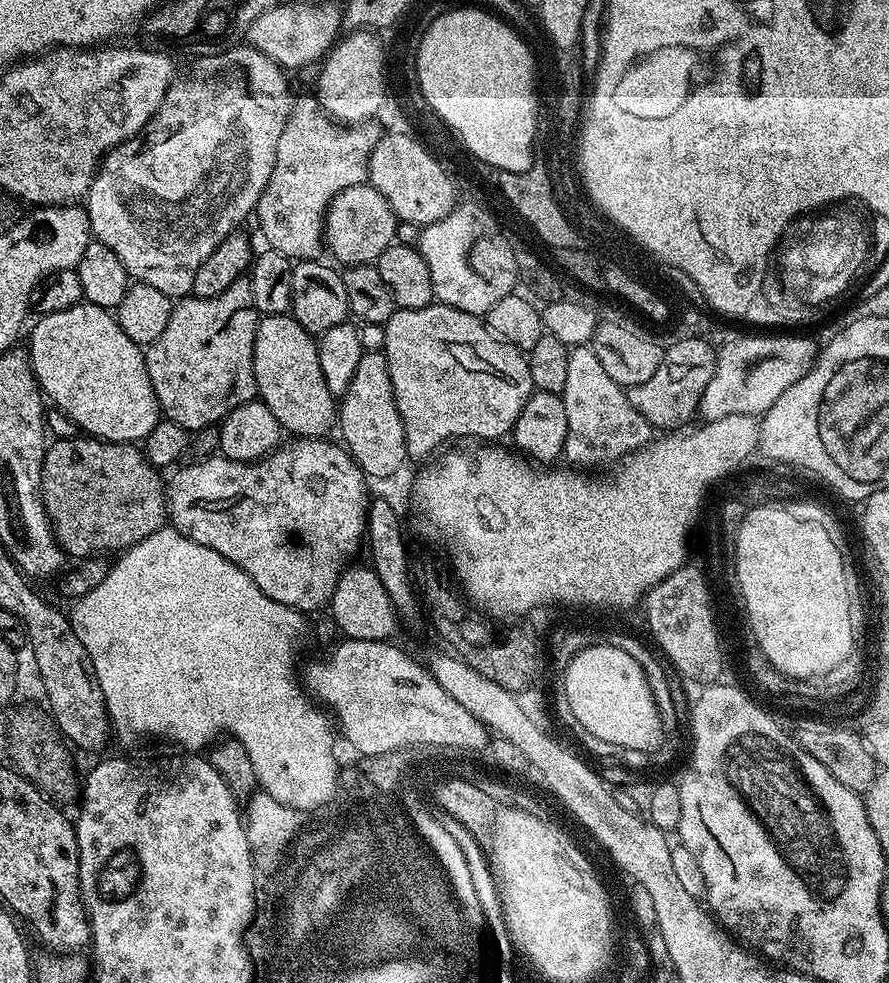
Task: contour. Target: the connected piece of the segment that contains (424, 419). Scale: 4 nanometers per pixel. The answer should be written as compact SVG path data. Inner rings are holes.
M439 302L418 310L397 308L384 325L384 333L386 342L383 353L390 366L394 402L402 418L406 450L413 461L431 457L447 445L444 444L447 440L460 442L463 436L477 436L480 442L496 442L501 439L499 436L507 437L511 433L518 414L522 414L522 406L526 406L534 391L528 358L513 344L493 336L479 315Z

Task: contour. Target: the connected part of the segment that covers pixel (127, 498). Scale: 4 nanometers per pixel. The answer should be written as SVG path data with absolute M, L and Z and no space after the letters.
M87 434L69 440L53 439L44 453L40 495L44 498L44 508L54 518L56 541L69 553L77 552L77 557L88 558L95 553L92 551L96 548L96 536L108 536L108 548L115 554L150 538L150 534L169 523L166 480L160 476L163 475L135 443L116 444Z

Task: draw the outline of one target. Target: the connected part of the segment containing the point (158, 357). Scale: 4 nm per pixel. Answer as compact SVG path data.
M247 278L234 281L214 298L189 295L173 307L166 330L162 330L162 334L158 334L158 338L154 338L154 342L143 349L146 370L150 374L163 419L173 420L193 433L199 428L219 425L229 412L257 399L254 338L260 318L261 313L257 312L254 302L254 290Z

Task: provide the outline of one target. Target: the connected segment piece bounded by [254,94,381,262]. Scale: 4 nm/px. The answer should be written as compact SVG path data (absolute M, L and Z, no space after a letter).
M308 94L295 101L286 130L278 138L278 154L270 182L266 182L266 190L262 190L254 213L254 220L260 223L260 232L268 243L265 245L271 251L293 262L314 260L321 255L328 204L342 190L368 180L372 147L381 137L379 131L368 127L372 126L337 124L320 107L315 95Z

